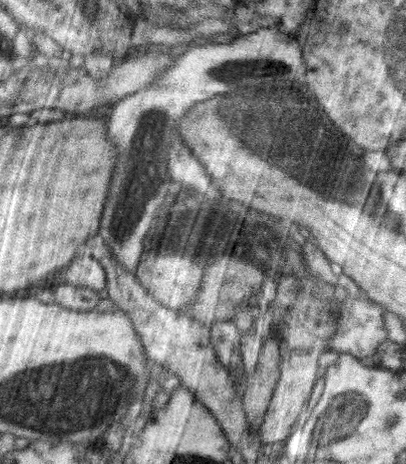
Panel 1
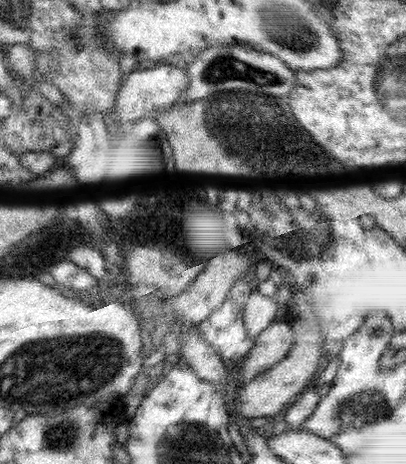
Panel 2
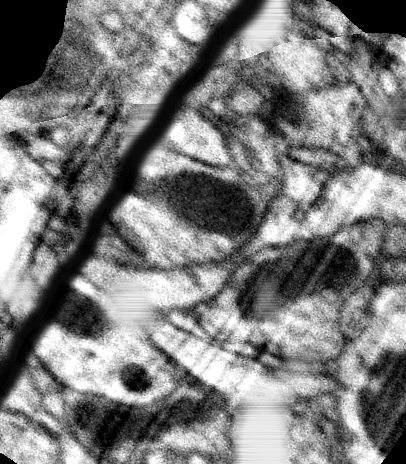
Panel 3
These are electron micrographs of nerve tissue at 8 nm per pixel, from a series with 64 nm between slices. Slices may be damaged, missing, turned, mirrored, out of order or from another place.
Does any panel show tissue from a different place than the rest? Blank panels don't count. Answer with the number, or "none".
3

